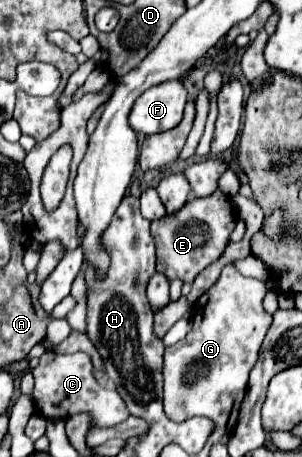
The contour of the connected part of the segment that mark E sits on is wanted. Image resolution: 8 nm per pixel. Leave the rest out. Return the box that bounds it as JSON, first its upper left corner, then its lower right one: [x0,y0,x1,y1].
[151,191,237,283]

